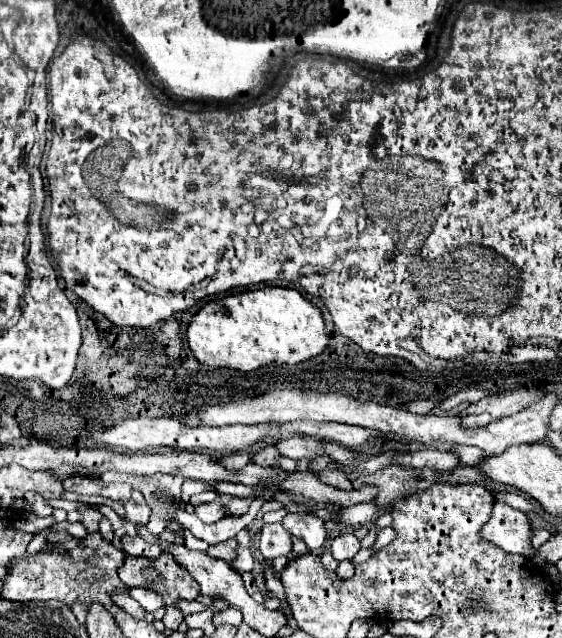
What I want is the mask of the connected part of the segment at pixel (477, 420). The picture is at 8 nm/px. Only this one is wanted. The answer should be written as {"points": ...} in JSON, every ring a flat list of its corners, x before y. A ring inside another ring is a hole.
{"points":[[484,413,484,415,466,415,466,417,460,417,460,425,462,425,462,427,468,427,468,429,488,425,490,421,492,421,492,417,490,417,488,413]]}

